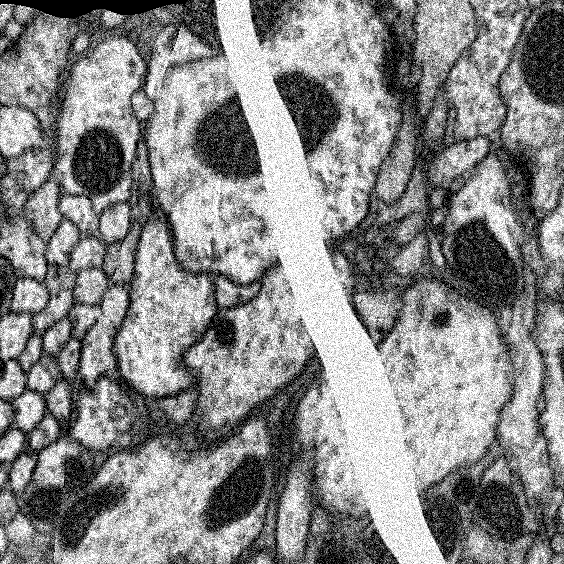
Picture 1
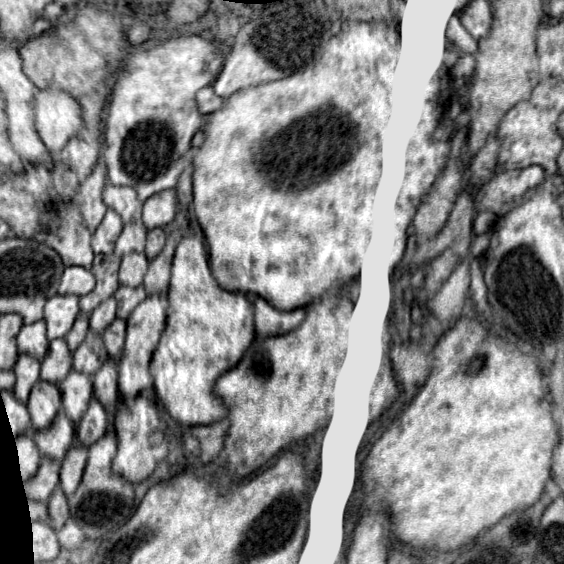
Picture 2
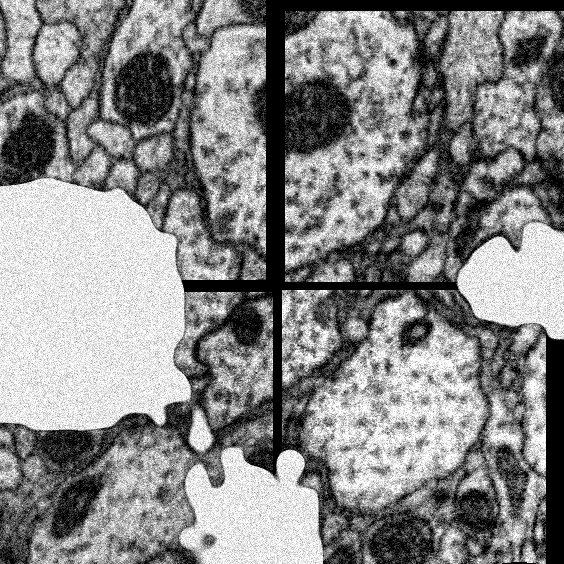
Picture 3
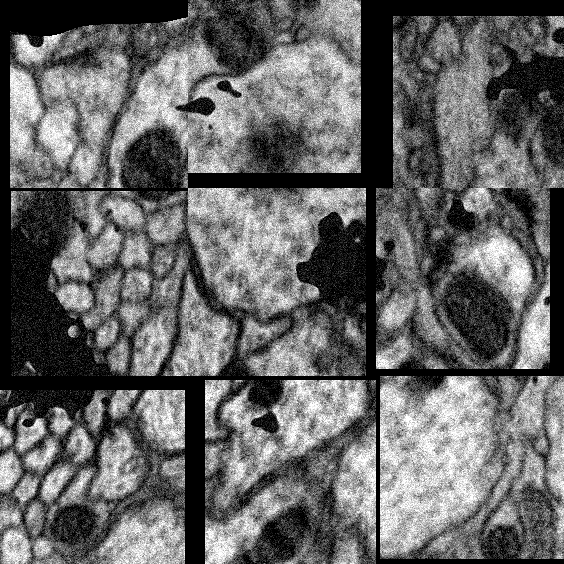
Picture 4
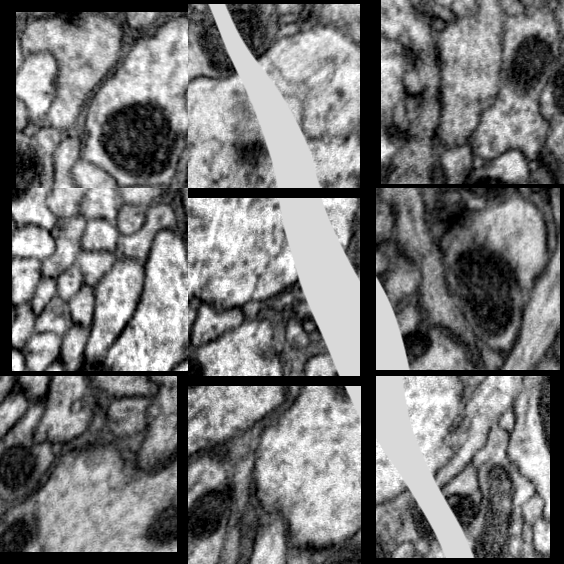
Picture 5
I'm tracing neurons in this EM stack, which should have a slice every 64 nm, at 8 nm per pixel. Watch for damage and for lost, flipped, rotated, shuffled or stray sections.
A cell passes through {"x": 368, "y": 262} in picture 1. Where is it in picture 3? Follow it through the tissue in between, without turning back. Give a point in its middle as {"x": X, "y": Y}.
{"x": 373, "y": 274}

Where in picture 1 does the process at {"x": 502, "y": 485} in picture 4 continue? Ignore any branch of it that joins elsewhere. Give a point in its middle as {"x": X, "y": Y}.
{"x": 558, "y": 235}

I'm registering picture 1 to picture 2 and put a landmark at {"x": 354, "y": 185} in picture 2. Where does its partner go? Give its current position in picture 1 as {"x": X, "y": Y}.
{"x": 336, "y": 155}

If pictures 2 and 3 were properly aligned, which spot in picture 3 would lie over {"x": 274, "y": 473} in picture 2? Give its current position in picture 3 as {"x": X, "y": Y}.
{"x": 257, "y": 424}

